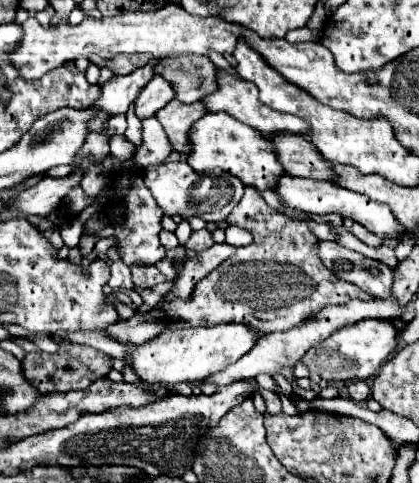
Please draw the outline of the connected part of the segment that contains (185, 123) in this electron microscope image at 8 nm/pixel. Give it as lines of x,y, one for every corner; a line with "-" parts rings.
179,100
169,102
169,106
165,106
157,112
157,118
165,128
173,150
177,150
181,154
189,154
193,150
193,146
189,142
189,130
203,114
207,114
207,108
203,102
183,104

